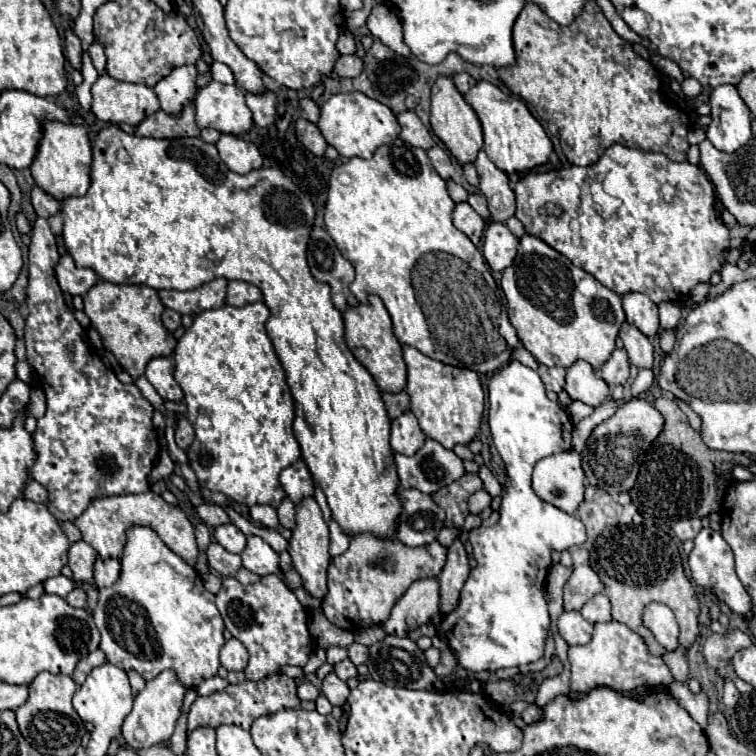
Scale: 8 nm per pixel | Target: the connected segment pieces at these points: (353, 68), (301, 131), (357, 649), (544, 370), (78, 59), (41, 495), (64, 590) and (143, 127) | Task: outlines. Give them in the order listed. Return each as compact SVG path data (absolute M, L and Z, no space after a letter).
M352 54L352 56L340 56L334 66L334 72L340 78L356 78L356 74L360 74L362 68L364 68L362 60L356 54Z
M298 120L296 122L296 138L298 138L298 142L302 142L302 146L306 150L310 150L316 156L324 156L324 152L328 148L328 144L326 144L324 136L320 134L318 126L308 122L308 120Z
M350 644L348 646L348 658L356 664L356 666L360 666L360 664L364 664L366 660L368 660L368 648L366 646L362 646L362 644Z
M540 364L538 374L540 374L540 378L542 378L542 382L544 382L544 386L546 386L548 390L554 390L556 394L560 394L560 392L562 392L562 388L564 388L566 368L558 368L558 366L548 368L548 366Z
M72 30L66 32L64 48L66 48L66 58L68 58L70 66L80 72L82 70L82 46L80 46L80 38Z
M30 478L30 480L26 482L26 486L24 486L24 498L32 500L32 502L42 502L42 504L48 502L46 490L44 490L36 480L32 480L32 478Z
M54 576L54 578L48 578L44 582L44 592L46 594L56 594L60 598L66 598L68 592L74 588L74 580L72 578L66 578L66 576Z
M194 104L182 106L178 116L172 116L164 110L154 112L152 116L144 118L138 128L136 136L150 136L150 138L182 138L182 136L200 136L200 130L194 120Z

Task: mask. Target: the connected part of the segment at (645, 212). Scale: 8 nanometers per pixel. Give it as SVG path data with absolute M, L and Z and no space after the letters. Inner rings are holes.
M612 144L592 166L570 166L546 174L530 172L518 182L518 190L514 188L514 192L518 212L516 218L524 224L526 232L542 238L554 250L564 254L574 266L580 266L582 270L592 274L598 282L614 290L618 296L624 296L626 292L642 292L656 304L664 300L688 300L690 290L700 282L708 282L714 272L720 272L728 256L730 236L716 208L712 182L700 166L694 166L690 162L672 162L664 154ZM610 170L630 172L630 176L634 178L634 190L624 194L624 204L616 210L616 214L604 218L602 208L590 196L590 184Z

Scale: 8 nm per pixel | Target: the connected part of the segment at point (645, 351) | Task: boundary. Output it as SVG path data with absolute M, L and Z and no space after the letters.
M624 322L624 326L620 328L620 338L622 338L624 348L628 352L630 364L634 364L636 368L652 368L654 346L650 344L650 340L636 326Z

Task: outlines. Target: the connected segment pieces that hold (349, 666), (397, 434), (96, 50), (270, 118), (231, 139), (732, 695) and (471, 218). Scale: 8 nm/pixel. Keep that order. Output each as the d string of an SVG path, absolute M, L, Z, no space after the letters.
M348 658L336 664L336 674L338 674L338 678L340 678L340 680L348 680L348 678L354 678L354 676L358 676L358 672L356 672L356 666L354 666L354 664L352 664Z
M404 412L400 418L392 420L392 438L390 446L394 452L400 452L404 456L416 454L420 446L424 446L424 432L418 426L418 420L412 412Z
M98 42L92 44L90 56L92 56L92 64L98 70L98 74L104 74L106 72L106 54L104 54L104 48Z
M262 92L262 94L246 94L246 104L254 114L254 122L258 126L270 126L276 120L276 106L278 100L272 92Z
M222 134L216 142L216 148L220 150L222 162L236 174L248 174L250 170L256 170L262 166L262 156L258 148L250 142L244 142L238 136Z
M726 678L726 680L724 680L724 704L726 704L726 706L736 706L738 696L740 696L740 694L738 694L734 682L732 682L730 678Z
M466 202L456 204L456 208L454 208L454 226L458 230L462 230L472 240L474 246L480 246L486 222L470 208L470 204L466 204Z

